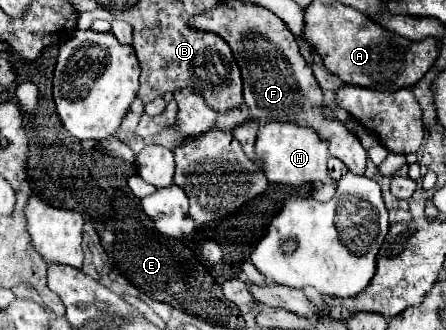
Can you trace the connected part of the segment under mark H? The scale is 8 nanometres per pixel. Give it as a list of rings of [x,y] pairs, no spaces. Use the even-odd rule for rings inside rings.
[[[280,122],[264,124],[258,130],[254,152],[256,158],[262,162],[262,172],[270,182],[290,184],[290,186],[302,186],[306,182],[322,182],[337,186],[337,181],[332,180],[326,170],[326,160],[330,158],[328,146],[318,138],[314,130],[292,124],[280,124]]]

